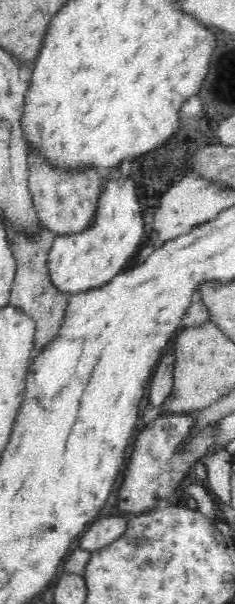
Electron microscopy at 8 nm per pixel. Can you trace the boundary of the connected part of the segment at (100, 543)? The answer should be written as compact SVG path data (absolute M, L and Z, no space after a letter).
M131 515L114 516L94 521L78 542L78 548L88 553L100 551L112 544L125 530Z

